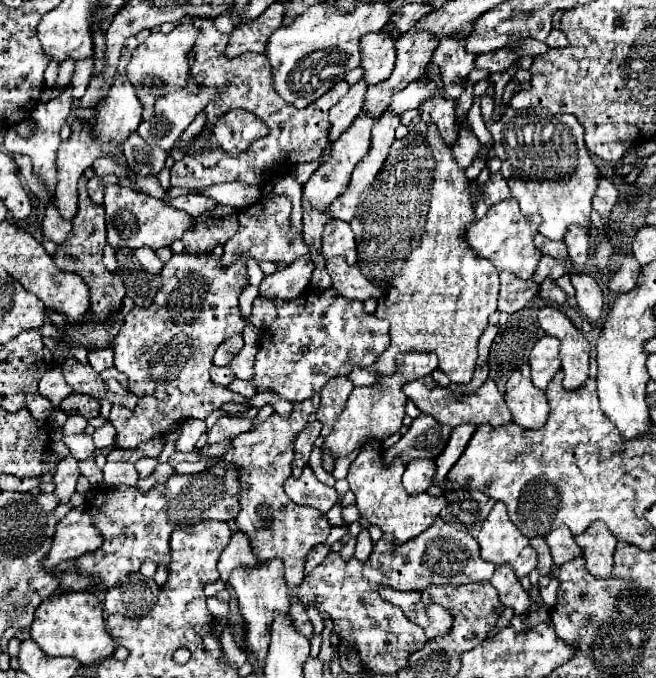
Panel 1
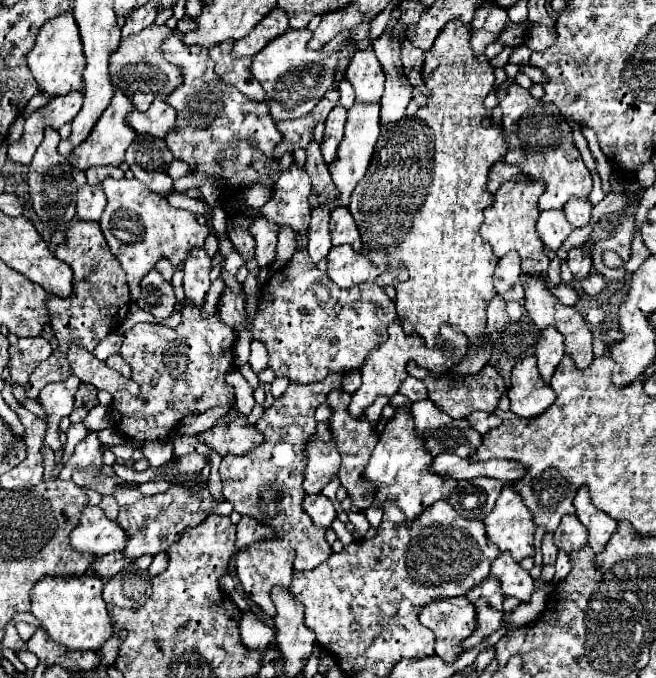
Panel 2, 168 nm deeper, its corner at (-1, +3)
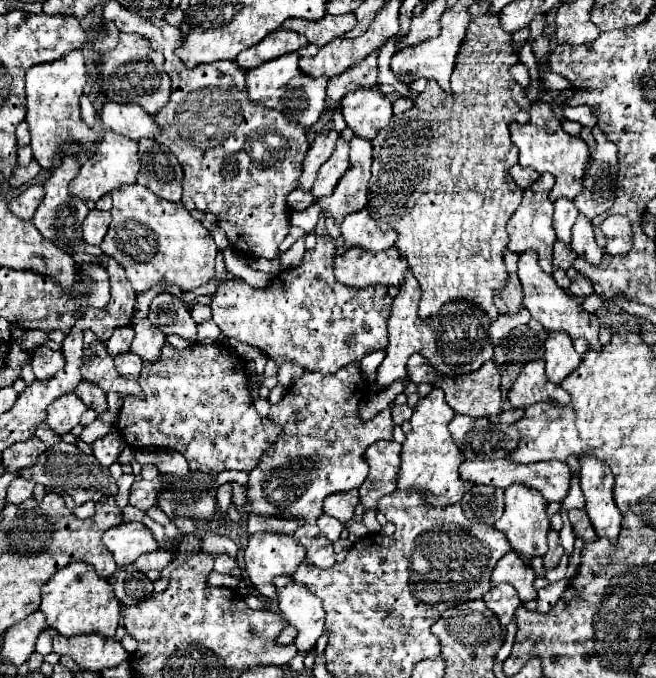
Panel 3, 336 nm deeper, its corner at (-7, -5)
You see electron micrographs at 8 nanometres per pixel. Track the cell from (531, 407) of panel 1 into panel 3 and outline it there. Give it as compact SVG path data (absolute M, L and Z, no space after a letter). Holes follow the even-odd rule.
M538 358L522 368L508 392L508 400L514 408L526 408L538 402L564 402L570 400L570 394L546 378L544 360Z

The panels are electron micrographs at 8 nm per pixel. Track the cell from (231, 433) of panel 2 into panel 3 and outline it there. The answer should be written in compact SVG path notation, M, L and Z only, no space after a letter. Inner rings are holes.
M216 342L216 344L192 344L188 352L178 352L176 348L162 348L162 356L158 362L150 364L150 366L144 366L142 368L142 376L138 378L138 384L142 386L144 390L144 400L140 402L134 402L134 404L124 404L122 410L120 410L120 416L118 416L118 432L124 436L124 440L130 444L130 446L136 446L136 448L166 448L166 450L176 450L180 452L188 464L190 464L190 470L200 470L200 472L224 472L224 470L244 470L244 472L250 472L256 468L262 452L266 452L266 448L270 448L270 444L274 444L274 440L278 438L278 434L282 432L282 428L278 424L274 424L272 420L268 418L262 418L254 404L252 404L252 396L250 396L250 384L248 384L248 376L244 372L244 366L240 362L238 356L231 354L224 344Z

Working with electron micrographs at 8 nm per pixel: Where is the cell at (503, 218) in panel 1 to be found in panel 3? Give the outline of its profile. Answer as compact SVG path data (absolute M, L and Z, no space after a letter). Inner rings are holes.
M549 173L541 174L534 184L524 190L524 198L522 204L518 206L518 210L510 216L506 230L508 230L508 248L516 254L524 252L526 248L532 248L538 254L540 266L546 272L552 272L552 246L556 242L556 232L552 226L552 214L554 214L554 204L550 202L549 192L554 184L554 177Z

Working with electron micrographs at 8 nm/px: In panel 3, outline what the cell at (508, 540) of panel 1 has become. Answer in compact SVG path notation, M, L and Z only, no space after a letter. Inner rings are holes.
M512 484L506 488L506 508L504 508L502 518L494 524L494 528L500 530L508 538L512 548L522 552L524 556L528 558L544 556L548 550L546 536L550 532L550 518L546 514L546 506L548 502L542 498L538 490L522 486L522 484Z

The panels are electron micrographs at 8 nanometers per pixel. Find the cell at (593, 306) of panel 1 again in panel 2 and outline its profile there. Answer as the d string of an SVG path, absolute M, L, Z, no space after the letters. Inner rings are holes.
M572 248L568 252L568 266L570 266L576 280L584 280L592 272L592 260L582 256L582 252L576 252L576 248Z

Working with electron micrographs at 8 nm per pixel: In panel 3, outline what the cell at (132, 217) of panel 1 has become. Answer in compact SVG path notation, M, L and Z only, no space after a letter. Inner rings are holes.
M140 184L114 190L110 196L114 200L112 222L100 248L126 270L136 292L146 292L160 282L192 290L214 278L216 242L180 202L160 200L160 196L154 196L154 192Z

